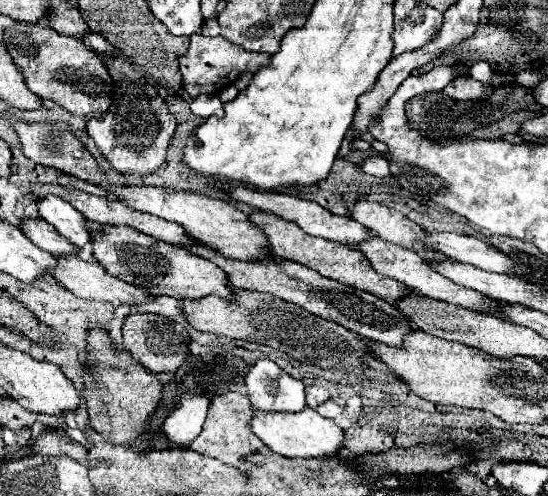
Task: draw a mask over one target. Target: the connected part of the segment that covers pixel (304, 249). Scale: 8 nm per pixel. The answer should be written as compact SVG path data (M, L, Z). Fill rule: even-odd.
M256 212L256 214L250 216L250 220L254 224L258 224L268 234L268 244L272 248L272 254L278 256L278 258L292 260L292 262L298 262L302 266L308 266L308 268L324 274L326 278L338 280L338 282L342 282L346 286L352 286L352 288L358 288L362 292L370 292L370 294L378 296L386 302L392 302L392 304L396 304L398 300L412 294L412 290L408 286L404 286L402 282L380 276L372 268L368 258L358 248L350 248L350 246L346 248L346 246L338 246L338 242L330 242L330 240L324 240L324 238L314 238L314 236L306 234L298 224L286 222L278 216L272 216L272 214L266 214L266 212Z

